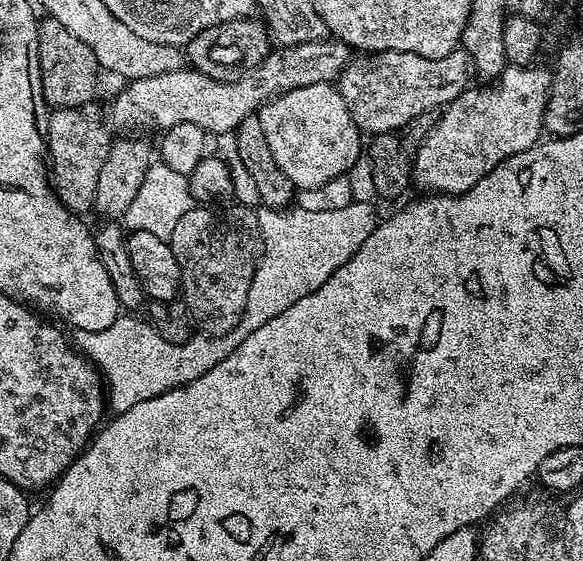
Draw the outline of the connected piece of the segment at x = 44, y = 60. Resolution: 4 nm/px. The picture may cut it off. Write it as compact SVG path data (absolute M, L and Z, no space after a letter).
M44 17L38 23L39 39L37 48L39 49L39 67L41 68L41 80L43 81L44 103L48 102L51 108L66 108L68 106L84 107L92 101L95 94L95 85L99 82L101 67L97 56L89 48L89 44L81 44L65 28L65 24L57 24L57 20Z

